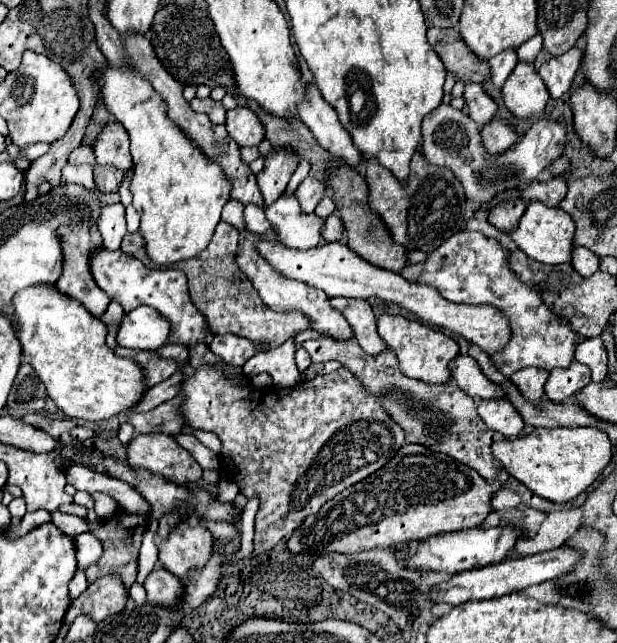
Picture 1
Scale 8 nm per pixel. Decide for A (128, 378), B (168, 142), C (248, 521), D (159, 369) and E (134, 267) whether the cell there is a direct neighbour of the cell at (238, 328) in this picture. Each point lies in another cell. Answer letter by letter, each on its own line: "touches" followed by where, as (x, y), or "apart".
A: apart
B: touches (202, 251)
C: apart
D: apart
E: touches (189, 295)

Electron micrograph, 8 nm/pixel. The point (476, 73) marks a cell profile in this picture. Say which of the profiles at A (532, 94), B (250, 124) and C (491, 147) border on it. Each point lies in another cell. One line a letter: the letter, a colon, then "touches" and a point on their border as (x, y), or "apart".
A: apart
B: apart
C: apart

